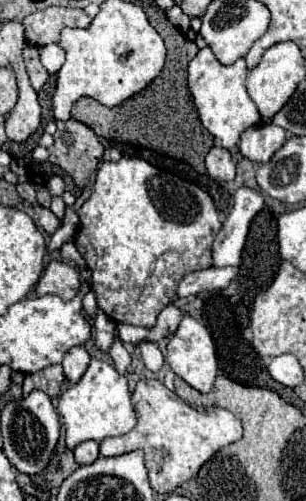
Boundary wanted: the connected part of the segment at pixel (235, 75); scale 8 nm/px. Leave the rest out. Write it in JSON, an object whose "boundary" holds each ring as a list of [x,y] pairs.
{"boundary":[[[203,48],[191,60],[187,72],[189,72],[189,90],[195,100],[201,124],[213,134],[217,146],[225,150],[233,150],[239,144],[241,134],[247,128],[261,122],[261,114],[257,106],[253,104],[253,100],[245,90],[245,78],[247,78],[245,59],[240,58],[231,66],[223,66],[209,48]]]}

